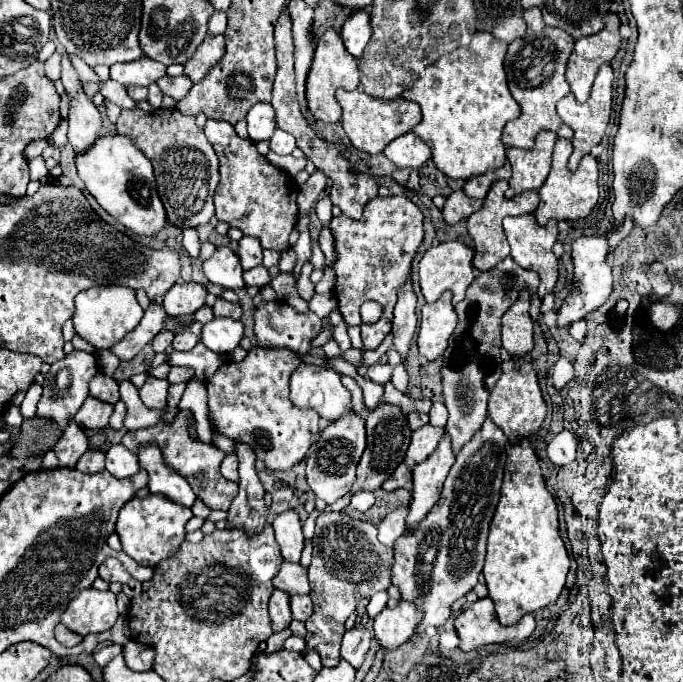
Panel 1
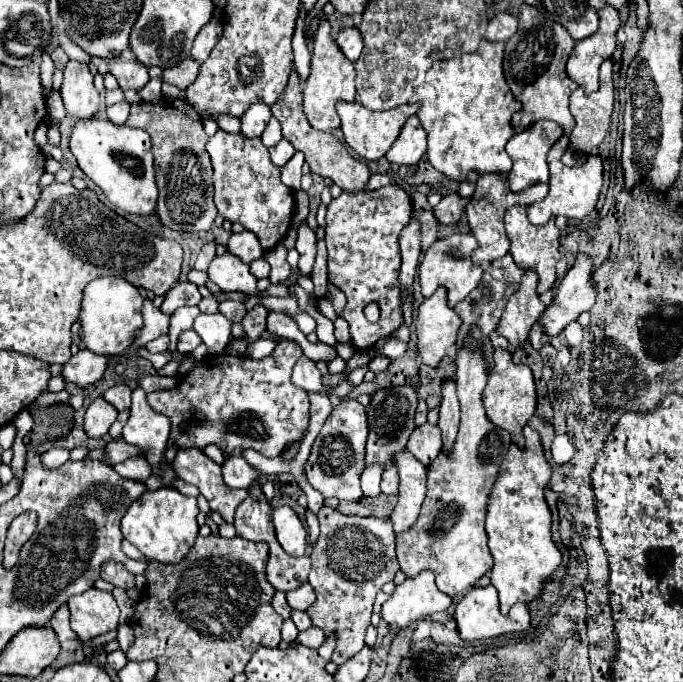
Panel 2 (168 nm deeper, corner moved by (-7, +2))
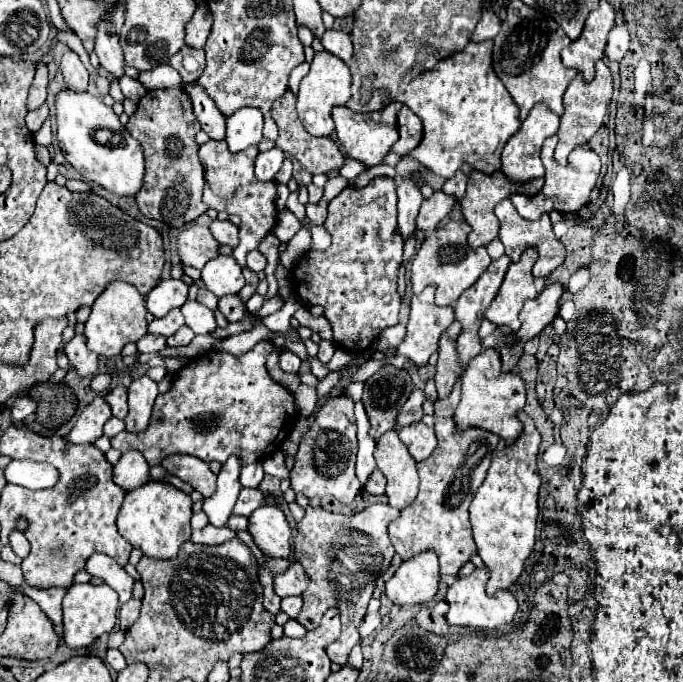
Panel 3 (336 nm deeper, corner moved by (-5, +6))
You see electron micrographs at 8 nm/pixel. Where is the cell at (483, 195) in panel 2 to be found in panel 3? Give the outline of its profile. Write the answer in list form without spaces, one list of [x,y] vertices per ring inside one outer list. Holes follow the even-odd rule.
[[[472,171],[468,175],[468,189],[460,201],[460,207],[464,219],[472,227],[468,235],[468,243],[472,247],[488,245],[498,237],[498,219],[494,215],[494,207],[512,193],[512,183],[500,173],[486,175],[480,171]]]

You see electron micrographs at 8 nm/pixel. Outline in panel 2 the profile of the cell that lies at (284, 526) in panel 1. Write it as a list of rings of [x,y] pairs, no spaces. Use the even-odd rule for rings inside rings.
[[[288,505],[276,507],[272,521],[274,521],[276,537],[282,545],[282,549],[292,557],[306,555],[306,527],[300,521],[300,517],[296,515],[296,511]]]

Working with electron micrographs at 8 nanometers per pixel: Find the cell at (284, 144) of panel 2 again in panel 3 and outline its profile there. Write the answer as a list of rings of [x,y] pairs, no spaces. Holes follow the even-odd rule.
[[[274,147],[266,153],[260,153],[256,157],[256,165],[254,165],[254,177],[258,181],[274,181],[274,175],[278,173],[278,169],[282,167],[282,161],[284,161],[284,151]]]

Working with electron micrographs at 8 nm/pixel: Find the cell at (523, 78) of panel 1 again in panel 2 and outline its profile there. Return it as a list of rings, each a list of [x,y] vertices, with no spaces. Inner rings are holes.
[[[532,5],[520,7],[518,23],[518,33],[510,37],[504,51],[504,75],[508,87],[522,103],[522,109],[512,117],[512,127],[516,133],[522,133],[532,123],[550,119],[570,133],[574,129],[574,117],[568,111],[568,97],[578,85],[566,75],[566,61],[574,49],[574,39],[562,25],[544,19]]]

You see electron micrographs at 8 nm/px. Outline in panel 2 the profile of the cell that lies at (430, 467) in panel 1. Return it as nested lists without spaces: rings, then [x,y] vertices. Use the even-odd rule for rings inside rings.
[[[446,381],[442,387],[442,405],[440,405],[440,421],[438,421],[438,427],[442,429],[446,455],[450,453],[450,449],[454,449],[458,425],[460,425],[460,401],[456,397],[456,383]]]

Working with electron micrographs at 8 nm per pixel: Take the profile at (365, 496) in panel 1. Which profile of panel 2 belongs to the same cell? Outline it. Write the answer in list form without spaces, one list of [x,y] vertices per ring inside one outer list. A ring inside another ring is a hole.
[[[382,465],[366,467],[362,473],[362,493],[364,497],[376,497],[380,495],[380,477],[382,477]]]

